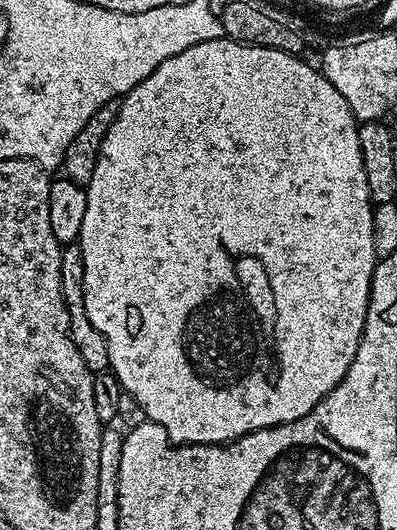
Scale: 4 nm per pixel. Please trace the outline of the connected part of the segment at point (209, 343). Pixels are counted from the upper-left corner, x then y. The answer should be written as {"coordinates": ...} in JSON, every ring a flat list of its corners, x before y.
{"coordinates":[[226,37,213,41,201,41,201,45,193,45,189,49,169,57,169,61,161,61,145,81,141,81,128,95,122,96,119,112,109,125,109,133,105,133,105,141,101,141,101,153,97,157,97,169,93,169,93,177,86,183,87,204,85,205,85,221,81,221,81,233,77,245,81,249,81,257,85,265,85,281,83,296,85,297,85,313,97,329,105,337,109,345,110,374,117,377,124,392,133,397,145,409,148,420,165,429,165,433,176,445,188,443,232,443,234,439,242,439,257,429,276,427,297,421,305,417,320,401,330,393,336,385,349,373,353,365,353,357,357,357,357,345,361,341,361,333,365,325,365,313,371,298,369,289,373,279,373,269,377,262,375,242,373,241,373,213,375,207,371,202,369,181,365,181,365,165,361,157,359,144,359,123,353,117,349,105,345,105,345,97,333,89,333,85,323,76,318,66,310,67,299,55,290,55,281,49,272,47,253,47,250,43,239,43]]}

